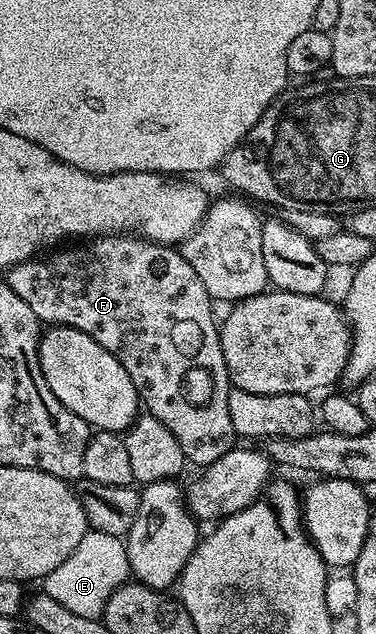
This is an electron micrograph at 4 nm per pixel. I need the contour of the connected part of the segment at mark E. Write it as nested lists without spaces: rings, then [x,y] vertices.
[[[88,529],[87,534],[81,536],[77,548],[73,548],[73,552],[69,552],[69,556],[65,556],[65,560],[42,579],[41,590],[53,596],[53,600],[65,604],[65,608],[77,612],[77,616],[99,618],[109,596],[113,596],[115,589],[131,577],[126,541],[117,536],[109,536],[109,532]]]

